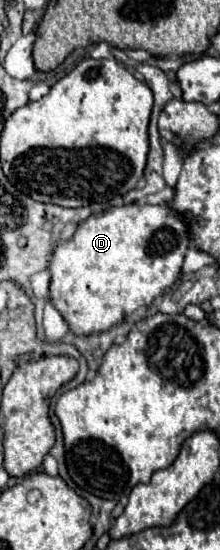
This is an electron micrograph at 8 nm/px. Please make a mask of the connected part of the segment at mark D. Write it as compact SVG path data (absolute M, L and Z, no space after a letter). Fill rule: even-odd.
M135 202L129 206L111 208L103 214L93 214L77 226L77 232L69 242L59 242L53 252L49 264L51 302L69 324L69 330L77 336L111 330L115 324L131 316L139 306L149 306L167 288L171 288L175 280L181 278L187 246L189 246L189 230L181 220L181 216L167 204L151 206Z

